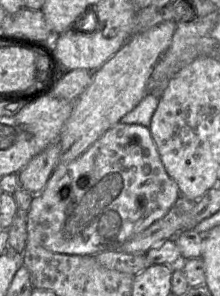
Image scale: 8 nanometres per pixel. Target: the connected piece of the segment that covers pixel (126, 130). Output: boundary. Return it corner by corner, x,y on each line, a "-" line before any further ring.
118,122
102,135
81,156
67,165
58,165
51,175
46,187
33,197
27,214
27,245
40,246
49,251
65,255
94,256
107,250
119,250
120,246
134,236
149,228
153,223
163,218
180,197
176,182
167,173
157,146
148,127
137,124

